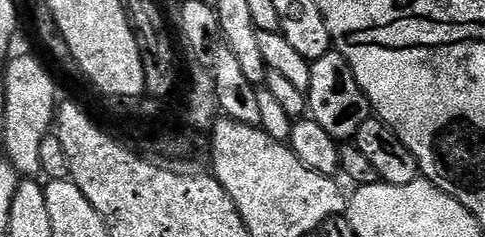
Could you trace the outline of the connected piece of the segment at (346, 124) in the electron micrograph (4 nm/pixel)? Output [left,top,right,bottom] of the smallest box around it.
[306,51,372,143]

